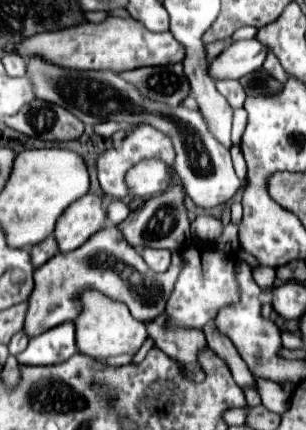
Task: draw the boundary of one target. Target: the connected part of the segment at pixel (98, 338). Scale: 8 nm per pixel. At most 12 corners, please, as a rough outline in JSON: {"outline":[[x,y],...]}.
{"outline":[[85,291],[77,347],[97,361],[135,355],[149,335],[129,307]]}

